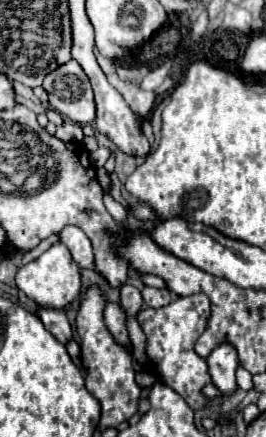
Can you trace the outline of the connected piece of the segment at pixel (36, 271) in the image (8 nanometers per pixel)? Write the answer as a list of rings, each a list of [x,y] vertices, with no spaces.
[[[54,243],[50,249],[46,249],[36,261],[24,265],[18,269],[16,275],[16,285],[20,291],[24,291],[32,301],[36,301],[42,307],[52,307],[52,309],[64,309],[72,301],[78,299],[82,291],[82,281],[80,281],[80,269],[70,257],[70,251],[62,243]]]

